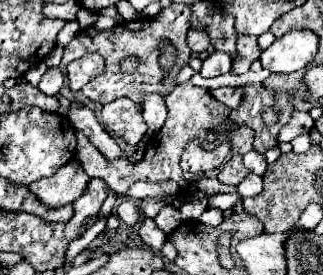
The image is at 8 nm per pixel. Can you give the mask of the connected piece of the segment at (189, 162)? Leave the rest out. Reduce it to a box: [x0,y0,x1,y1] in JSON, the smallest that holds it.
[180,142,230,174]

